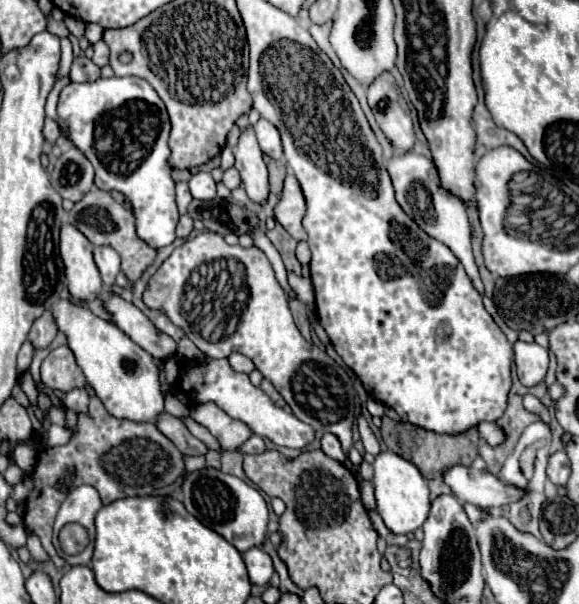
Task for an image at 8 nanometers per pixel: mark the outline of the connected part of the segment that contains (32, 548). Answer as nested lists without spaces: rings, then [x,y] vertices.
[[[31,534],[29,538],[27,538],[27,548],[29,548],[29,552],[31,552],[31,556],[35,558],[35,560],[47,560],[49,556],[47,556],[47,552],[43,550],[43,546],[41,546],[41,542],[39,542],[39,538],[37,538],[37,534]]]

